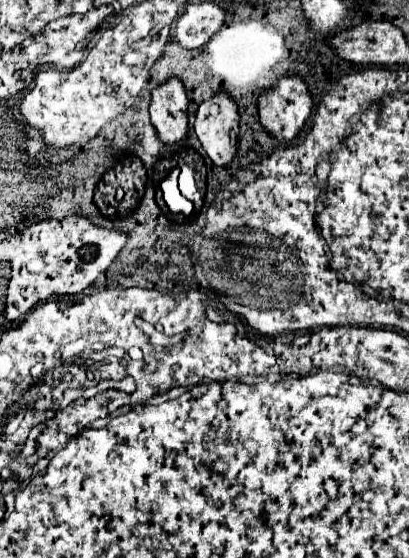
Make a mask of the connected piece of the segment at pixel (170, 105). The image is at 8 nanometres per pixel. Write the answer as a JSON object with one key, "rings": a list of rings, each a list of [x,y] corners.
{"rings":[[[168,78],[164,84],[152,90],[150,100],[150,118],[158,132],[158,138],[164,144],[174,144],[182,140],[188,132],[186,118],[188,98],[184,92],[184,84],[178,78]]]}

